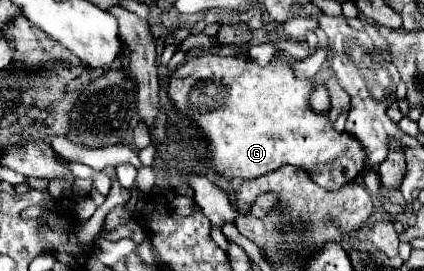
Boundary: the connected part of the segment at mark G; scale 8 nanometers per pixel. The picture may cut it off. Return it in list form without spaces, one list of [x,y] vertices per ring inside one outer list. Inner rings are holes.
[[[191,52],[185,64],[175,70],[169,82],[169,98],[173,100],[177,112],[187,114],[199,124],[203,138],[209,142],[209,158],[205,162],[207,168],[223,178],[250,180],[265,176],[285,164],[295,164],[307,170],[313,182],[325,190],[339,190],[345,182],[355,180],[365,172],[367,164],[363,146],[355,136],[337,132],[327,114],[315,114],[315,110],[311,110],[307,96],[315,90],[315,82],[297,78],[293,70],[295,62],[297,60],[293,56],[279,54],[263,68],[249,56],[219,58],[213,54]]]

